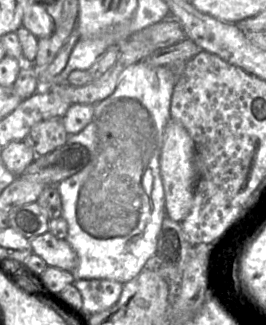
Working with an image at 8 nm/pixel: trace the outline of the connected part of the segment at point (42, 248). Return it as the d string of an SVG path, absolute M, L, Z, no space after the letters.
M49 232L30 240L32 251L41 257L49 267L73 271L78 264L78 256L67 240L56 238Z

